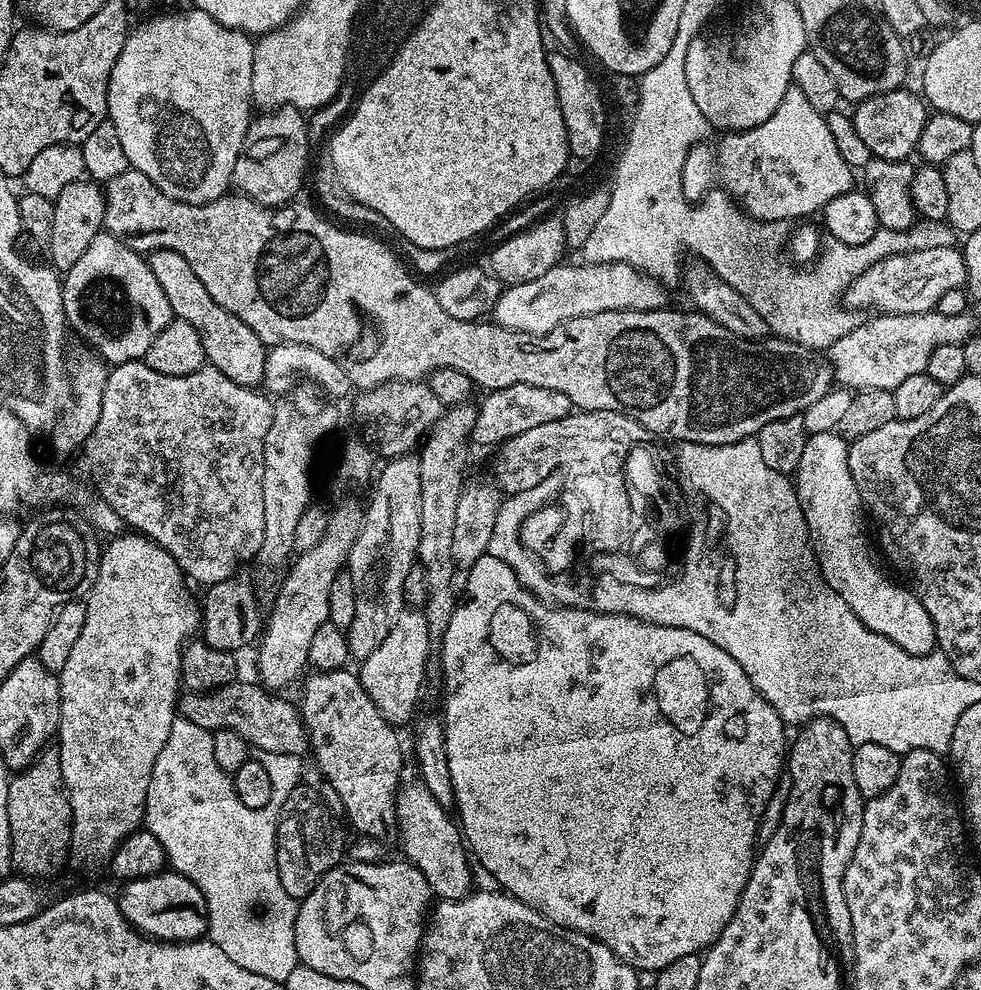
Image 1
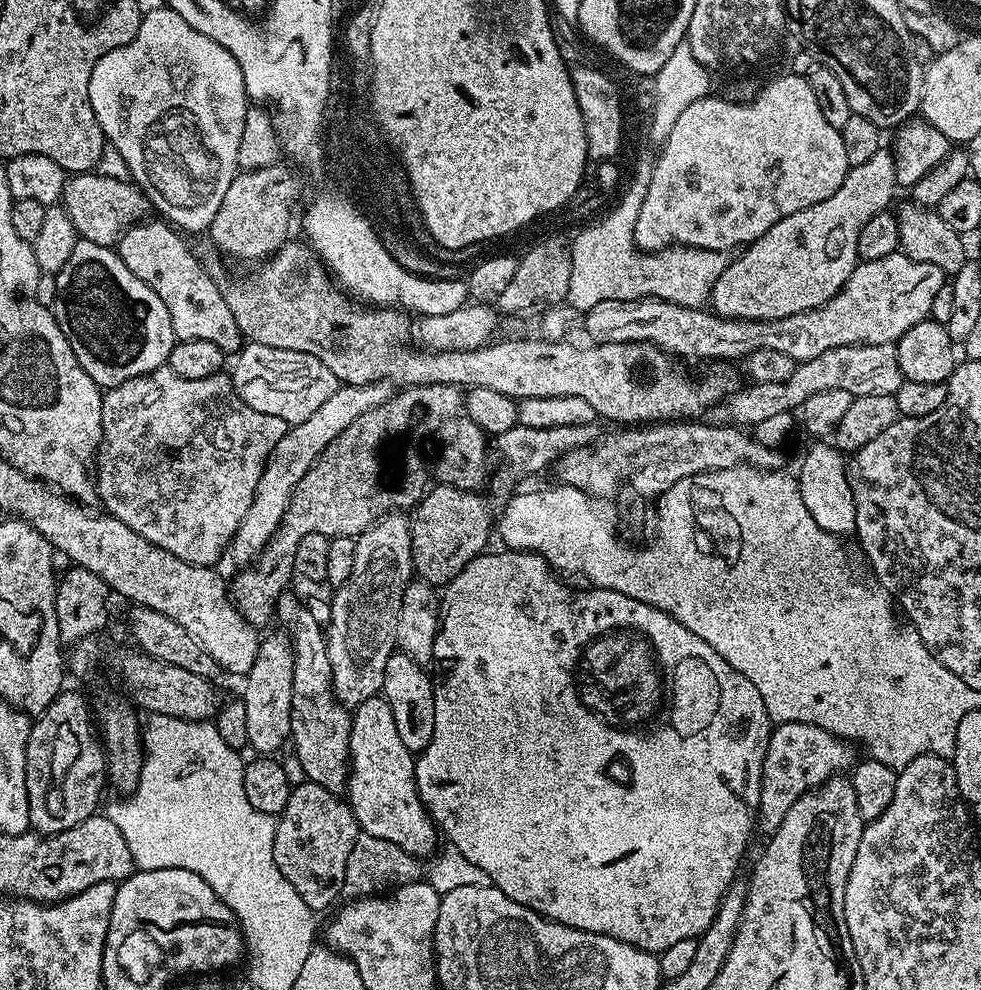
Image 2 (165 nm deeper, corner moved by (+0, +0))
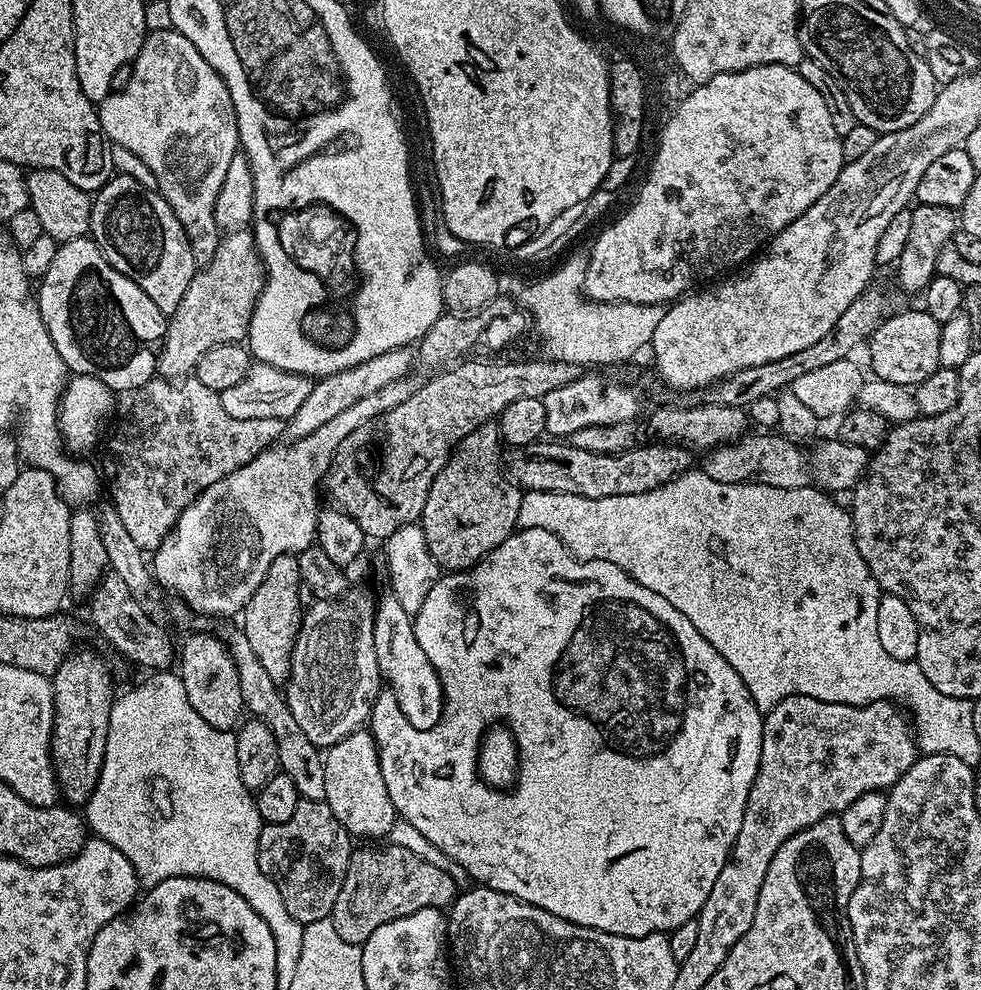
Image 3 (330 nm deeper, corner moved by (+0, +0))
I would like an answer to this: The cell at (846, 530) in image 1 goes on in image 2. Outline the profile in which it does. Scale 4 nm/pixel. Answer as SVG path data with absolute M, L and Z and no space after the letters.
M812 442L804 461L798 471L798 483L802 502L806 502L806 510L810 510L810 518L822 526L830 534L844 538L846 534L856 531L856 511L854 510L854 494L848 481L848 465L845 453L828 442Z

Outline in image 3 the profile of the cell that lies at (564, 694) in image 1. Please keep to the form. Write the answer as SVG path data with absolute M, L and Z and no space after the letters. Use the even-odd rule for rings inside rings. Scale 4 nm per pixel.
M520 528L506 537L493 552L485 554L473 568L466 568L463 572L450 572L441 575L433 583L430 594L426 594L426 602L422 602L422 610L416 612L412 620L412 630L418 646L422 646L422 654L426 654L426 658L430 658L430 662L436 666L436 673L440 676L441 685L460 684L460 724L441 722L435 724L428 732L417 732L416 728L410 726L410 722L402 714L392 692L381 690L377 693L376 700L372 703L370 731L378 745L382 778L386 782L390 802L394 802L396 807L397 817L410 822L410 826L414 826L414 830L418 830L434 846L438 846L438 850L442 850L442 854L446 854L451 860L458 862L458 866L465 868L469 877L477 885L493 888L506 893L507 896L514 897L515 900L533 904L535 908L546 910L558 918L570 921L571 924L586 926L615 936L638 938L639 936L649 936L655 932L671 934L675 928L682 926L687 920L696 919L700 915L706 898L710 898L710 890L714 890L714 882L718 882L718 874L722 874L722 866L726 866L728 855L732 852L734 842L738 838L738 830L742 830L742 814L746 814L750 786L758 774L758 766L762 758L765 713L761 712L754 702L750 690L742 682L742 678L736 673L734 666L730 666L730 662L726 662L726 658L722 658L722 654L718 654L718 650L714 650L714 646L710 646L710 642L706 642L706 638L702 638L702 634L698 634L698 630L694 630L694 622L690 622L690 618L678 614L678 610L674 610L674 606L670 606L670 602L666 602L666 598L662 598L662 594L654 594L654 590L646 590L646 586L639 584L632 576L627 576L620 568L601 560L578 560L566 551L564 544L556 536L549 532L537 528ZM495 720L505 720L504 724L507 730L511 732L512 739L516 741L519 760L518 771L514 779L516 789L513 792L510 792L511 790L497 790L492 786L487 788L480 781L479 774L476 773L476 747L480 744L480 735L483 734L484 727L494 723Z

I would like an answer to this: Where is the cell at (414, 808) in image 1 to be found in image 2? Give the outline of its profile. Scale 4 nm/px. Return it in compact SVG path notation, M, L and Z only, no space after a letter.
M377 694L355 705L351 718L346 803L352 809L359 831L374 838L386 838L386 842L402 846L411 856L431 857L438 848L438 829L416 793L414 754L402 746L402 738L398 738L391 706L383 695Z

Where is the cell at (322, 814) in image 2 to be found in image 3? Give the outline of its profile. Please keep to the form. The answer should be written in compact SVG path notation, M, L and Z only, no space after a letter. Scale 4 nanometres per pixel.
M301 799L294 815L287 822L264 824L258 842L258 866L278 886L286 910L302 925L331 917L342 878L346 878L348 863L354 851L353 837L334 818L334 810L324 799Z

